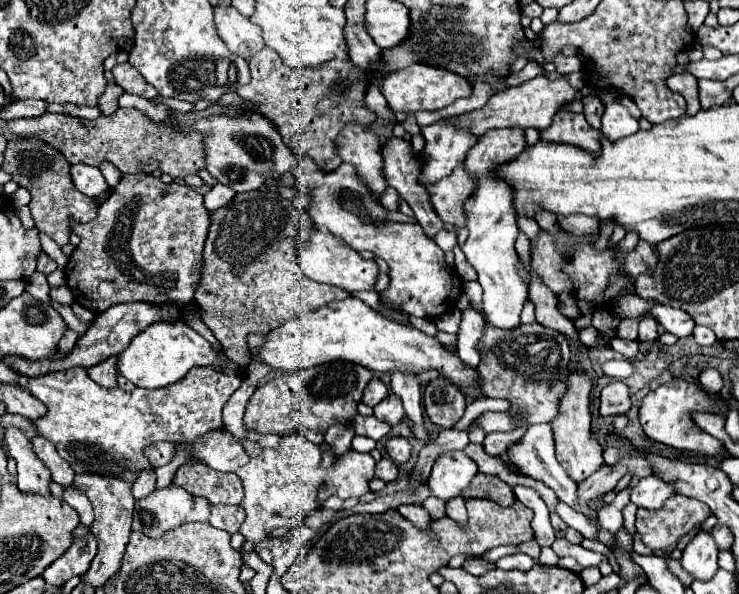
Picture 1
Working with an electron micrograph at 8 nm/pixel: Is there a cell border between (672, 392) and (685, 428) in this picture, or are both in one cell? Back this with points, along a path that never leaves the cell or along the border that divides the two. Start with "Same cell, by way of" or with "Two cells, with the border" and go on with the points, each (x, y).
Same cell, by way of (685, 423)

